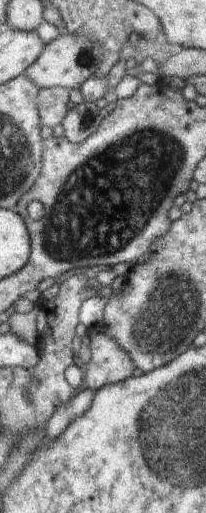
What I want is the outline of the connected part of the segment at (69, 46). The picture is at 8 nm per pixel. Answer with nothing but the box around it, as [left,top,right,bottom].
[22,34,104,88]

